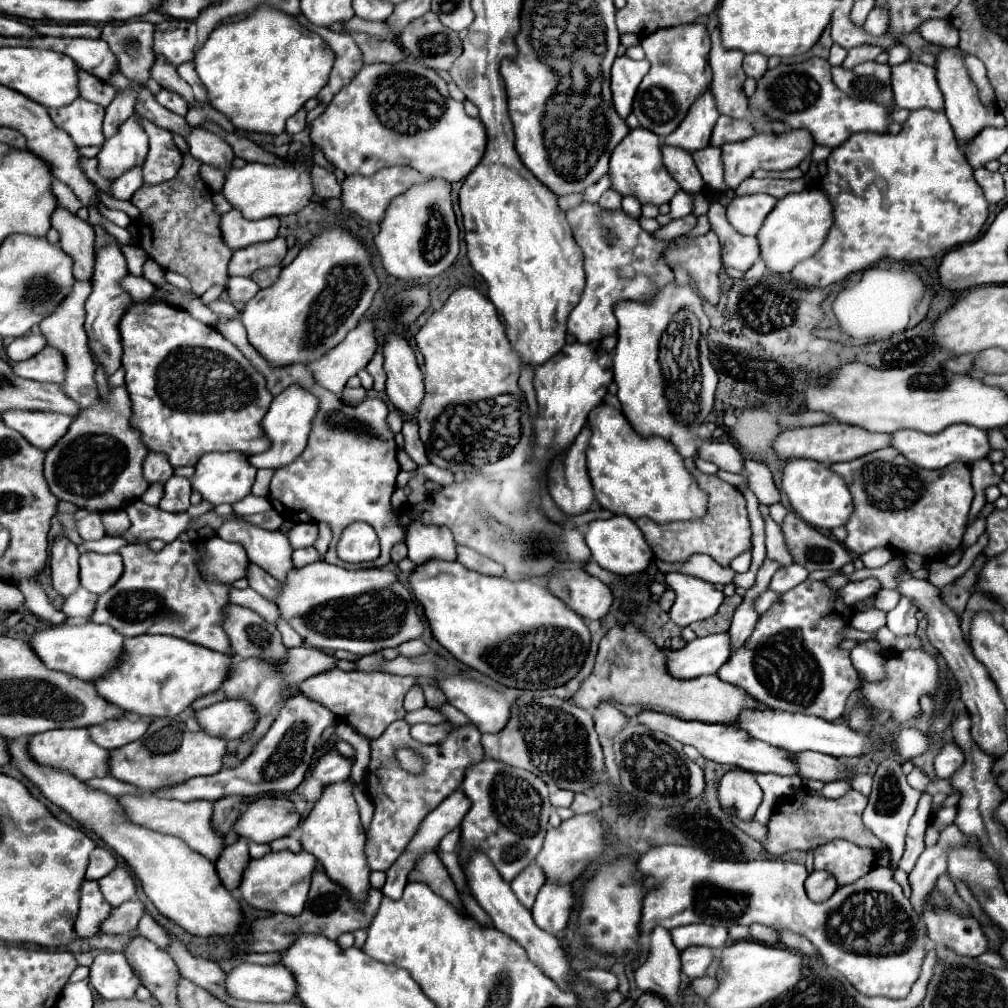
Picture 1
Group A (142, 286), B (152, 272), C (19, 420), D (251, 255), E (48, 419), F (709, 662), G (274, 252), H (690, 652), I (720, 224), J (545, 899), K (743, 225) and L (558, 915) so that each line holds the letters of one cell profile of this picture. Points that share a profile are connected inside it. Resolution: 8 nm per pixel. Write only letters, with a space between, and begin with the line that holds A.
A
B
C E
D G
F H
I
J L
K

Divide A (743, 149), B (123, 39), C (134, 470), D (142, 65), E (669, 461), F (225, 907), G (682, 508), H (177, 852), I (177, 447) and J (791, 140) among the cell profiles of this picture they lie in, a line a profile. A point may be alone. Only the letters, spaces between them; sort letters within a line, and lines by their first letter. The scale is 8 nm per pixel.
A J
B D
C
E G
F H
I

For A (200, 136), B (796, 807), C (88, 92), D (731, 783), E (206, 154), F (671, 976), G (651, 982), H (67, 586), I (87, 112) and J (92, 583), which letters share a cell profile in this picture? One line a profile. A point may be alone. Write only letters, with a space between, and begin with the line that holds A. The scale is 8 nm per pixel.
A E
B
C
D
F G
H
I
J

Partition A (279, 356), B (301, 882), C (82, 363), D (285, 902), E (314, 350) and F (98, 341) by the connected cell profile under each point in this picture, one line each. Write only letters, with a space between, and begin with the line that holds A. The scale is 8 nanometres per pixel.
A E
B D
C
F

